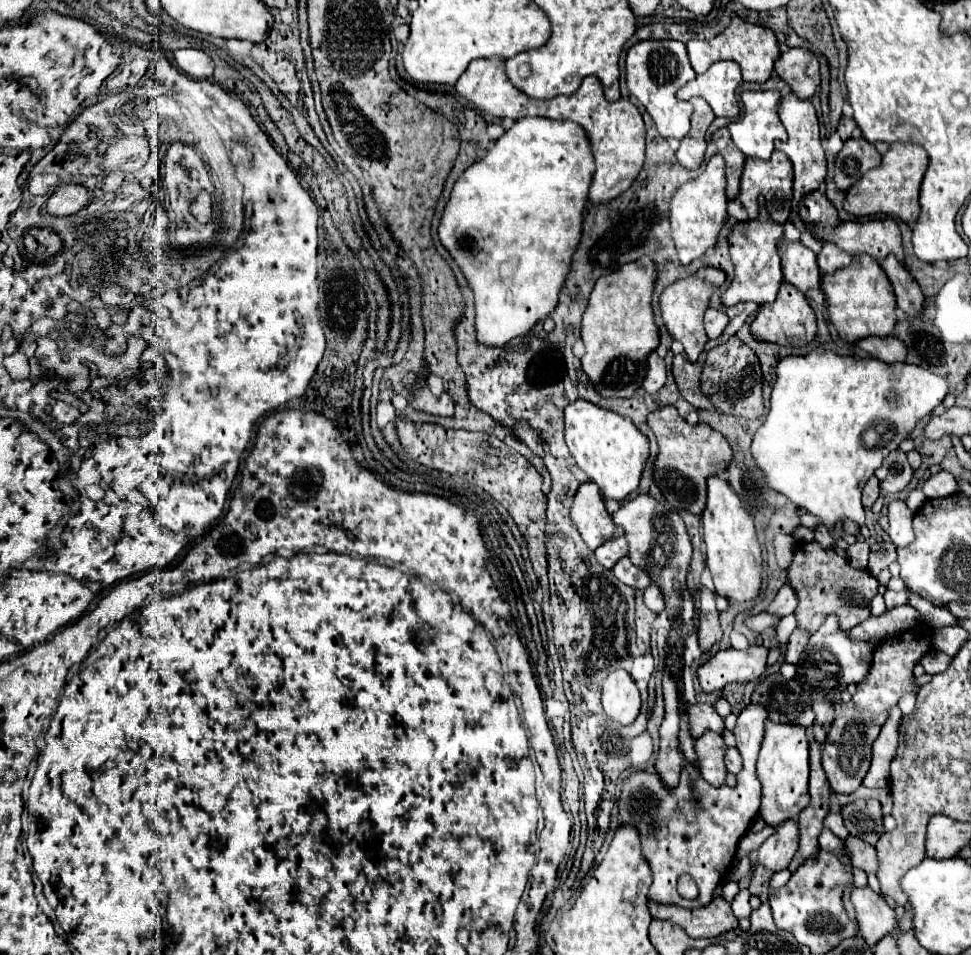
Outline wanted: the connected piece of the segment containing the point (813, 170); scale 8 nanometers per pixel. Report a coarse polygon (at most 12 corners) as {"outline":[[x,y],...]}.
{"outline":[[783,92],[789,134],[775,144],[793,162],[792,209],[827,178],[819,122],[809,100]]}

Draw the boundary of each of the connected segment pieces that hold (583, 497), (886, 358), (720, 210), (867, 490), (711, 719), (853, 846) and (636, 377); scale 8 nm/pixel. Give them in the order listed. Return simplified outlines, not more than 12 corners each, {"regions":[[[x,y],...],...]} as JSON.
{"regions":[[[595,482],[579,486],[571,520],[591,550],[619,536]],[[895,336],[863,338],[859,348],[883,362],[905,362]],[[725,162],[671,200],[679,260],[691,264],[715,246],[727,222]],[[871,476],[863,488],[863,506],[879,498],[879,480]],[[711,704],[687,706],[695,738],[705,730],[723,734],[725,722]],[[855,838],[845,840],[851,862],[867,874],[877,872],[877,850]],[[657,266],[595,282],[581,364],[605,398],[631,398],[659,346]]]}

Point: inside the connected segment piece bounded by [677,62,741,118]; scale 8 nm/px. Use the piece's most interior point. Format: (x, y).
(718, 85)

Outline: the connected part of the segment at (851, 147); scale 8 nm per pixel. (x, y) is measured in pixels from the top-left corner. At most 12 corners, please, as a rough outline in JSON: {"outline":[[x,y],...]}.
{"outline":[[849,138],[835,158],[835,184],[847,190],[881,154],[865,138]]}

